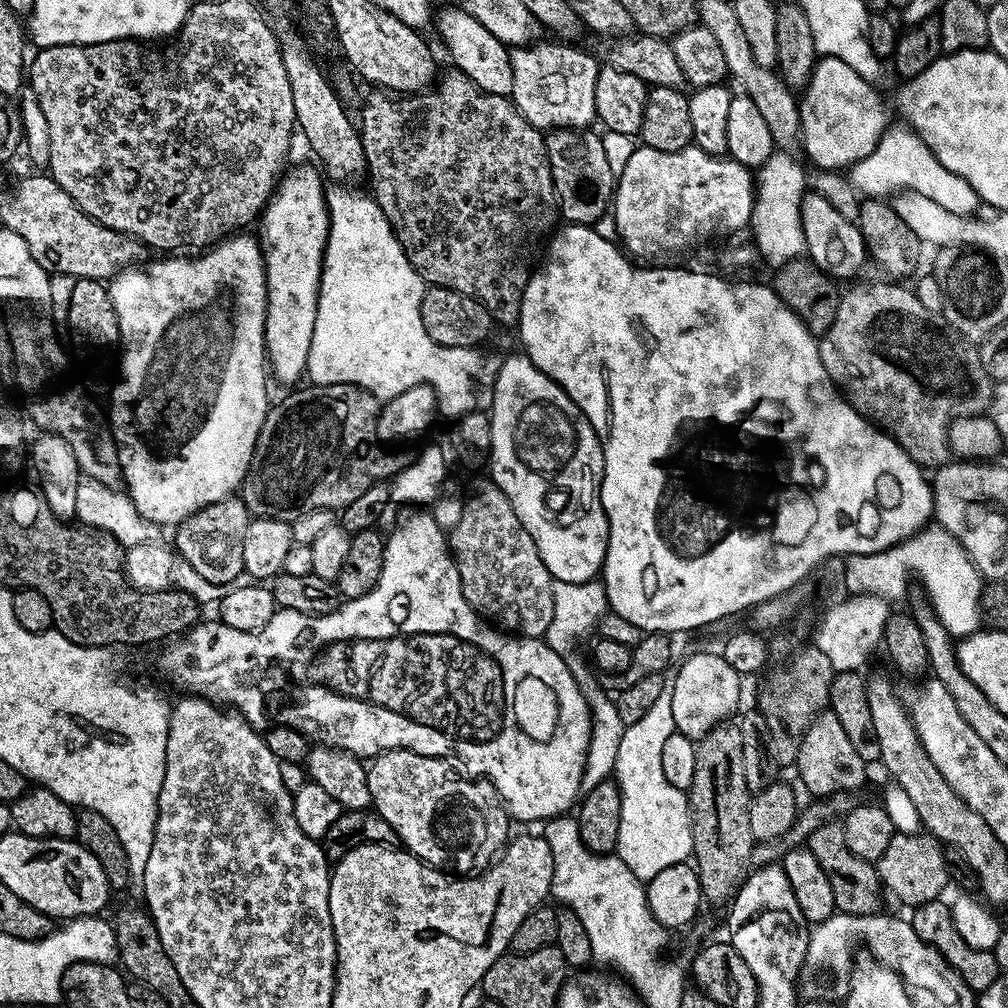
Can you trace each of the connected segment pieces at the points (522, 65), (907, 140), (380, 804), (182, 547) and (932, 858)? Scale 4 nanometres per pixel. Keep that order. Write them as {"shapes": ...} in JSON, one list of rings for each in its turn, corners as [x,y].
{"shapes":[[[[568,44],[516,46],[511,49],[512,94],[511,101],[518,111],[541,130],[553,128],[589,127],[596,120],[594,110],[594,82],[601,65],[588,52],[571,48]]],[[[889,127],[874,151],[866,158],[859,160],[857,164],[852,165],[850,179],[856,191],[864,198],[888,198],[901,190],[917,192],[918,194],[924,194],[926,198],[930,198],[934,202],[938,202],[938,206],[950,210],[950,214],[973,215],[977,211],[975,208],[981,207],[982,201],[970,186],[970,182],[966,182],[966,178],[958,178],[958,174],[946,170],[946,166],[942,166],[942,162],[938,162],[938,158],[934,158],[932,151],[924,145],[922,138],[916,135],[911,128],[900,127]]],[[[393,748],[391,752],[381,752],[367,765],[368,781],[370,782],[370,794],[372,795],[371,807],[381,816],[386,818],[386,822],[390,822],[390,826],[394,826],[394,830],[398,834],[400,844],[412,855],[424,861],[425,864],[431,864],[433,868],[441,870],[451,870],[456,874],[479,874],[500,855],[502,849],[507,845],[510,839],[508,833],[508,824],[510,825],[510,817],[507,807],[500,795],[496,793],[496,787],[490,783],[487,778],[469,778],[467,775],[459,776],[452,769],[453,761],[448,758],[438,756],[423,756],[417,752],[412,752],[408,748]]],[[[230,495],[225,500],[219,500],[190,514],[181,524],[175,525],[175,551],[179,559],[188,562],[207,582],[233,582],[238,574],[245,572],[242,542],[249,519],[250,513],[244,501],[239,495]]],[[[897,832],[894,838],[890,838],[890,846],[886,846],[886,854],[882,854],[878,862],[881,885],[887,891],[889,888],[907,906],[928,904],[932,900],[941,899],[945,895],[944,887],[950,884],[944,850],[945,845],[935,836]]]]}

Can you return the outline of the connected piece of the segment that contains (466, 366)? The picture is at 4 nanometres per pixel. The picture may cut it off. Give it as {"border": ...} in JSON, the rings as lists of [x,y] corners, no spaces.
{"border":[[[336,186],[336,188],[327,193],[328,202],[328,244],[324,248],[324,269],[320,275],[320,293],[318,294],[318,310],[314,318],[314,338],[310,342],[310,354],[308,355],[308,371],[307,379],[312,384],[357,384],[359,388],[364,388],[368,393],[375,396],[377,401],[385,402],[393,399],[396,395],[402,394],[403,391],[410,390],[411,387],[419,384],[429,384],[436,392],[438,401],[438,412],[442,417],[449,416],[455,418],[464,416],[468,412],[477,411],[481,407],[480,404],[485,403],[486,396],[480,393],[480,375],[484,372],[484,356],[480,353],[479,347],[474,348],[451,348],[450,346],[442,346],[436,344],[434,338],[430,338],[430,334],[426,334],[426,326],[422,326],[422,314],[420,307],[422,306],[422,298],[424,297],[425,282],[414,270],[414,266],[406,258],[406,254],[402,250],[402,246],[398,242],[398,238],[392,233],[390,222],[386,218],[386,214],[382,214],[382,210],[377,206],[375,199],[371,195],[359,196],[356,192],[347,192],[347,187]]]}

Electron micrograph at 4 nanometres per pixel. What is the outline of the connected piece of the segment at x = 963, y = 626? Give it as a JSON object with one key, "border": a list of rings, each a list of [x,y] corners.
{"border":[[[932,522],[915,532],[908,540],[899,546],[893,546],[883,553],[884,565],[876,568],[876,560],[872,558],[863,561],[865,572],[856,572],[857,561],[845,559],[844,587],[849,593],[868,593],[880,596],[889,602],[900,600],[908,588],[908,575],[917,576],[924,592],[928,595],[930,611],[940,625],[953,638],[973,636],[981,631],[980,594],[982,577],[980,571],[970,562],[966,550],[954,538],[954,534]]]}

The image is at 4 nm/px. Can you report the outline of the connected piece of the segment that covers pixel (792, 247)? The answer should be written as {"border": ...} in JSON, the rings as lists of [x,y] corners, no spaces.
{"border":[[[788,150],[773,151],[754,176],[756,201],[752,207],[750,229],[756,238],[754,247],[757,253],[771,266],[803,257],[806,252],[800,221],[800,164],[792,155]]]}

